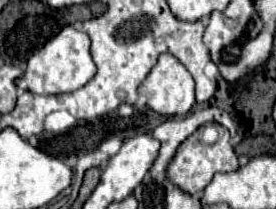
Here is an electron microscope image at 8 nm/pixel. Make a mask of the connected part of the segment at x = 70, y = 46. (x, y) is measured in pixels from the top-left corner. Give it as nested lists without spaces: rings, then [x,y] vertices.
[[[67,25],[27,60],[27,70],[17,84],[19,84],[19,88],[29,90],[33,94],[75,92],[75,90],[83,88],[95,76],[95,72],[97,72],[97,68],[89,54],[89,36],[85,32],[81,32],[79,28]]]

